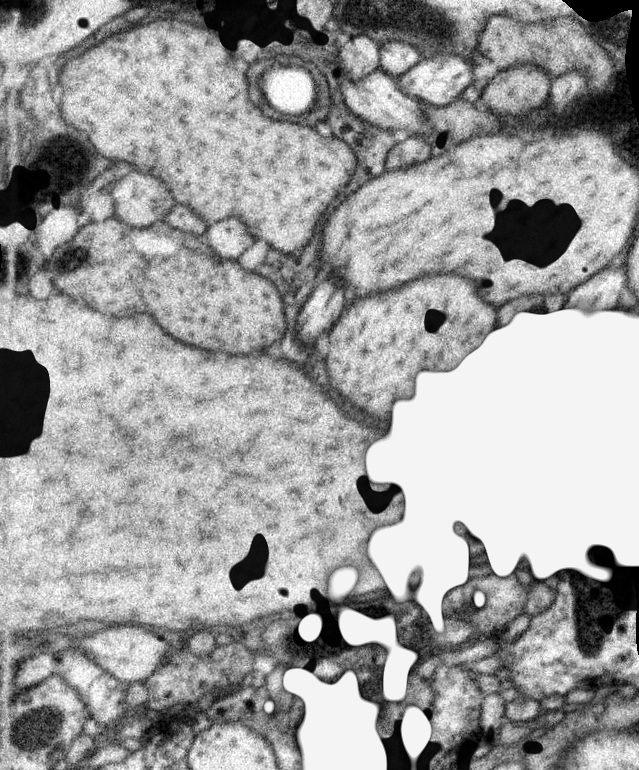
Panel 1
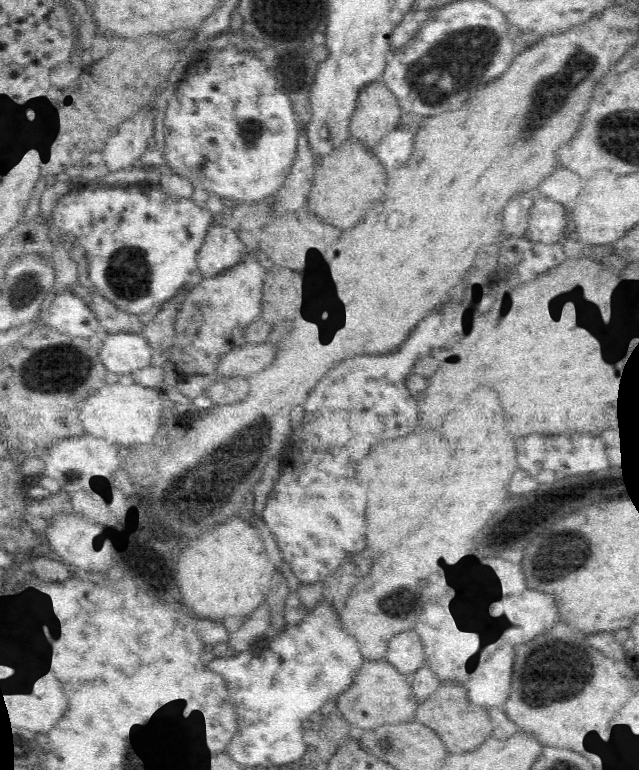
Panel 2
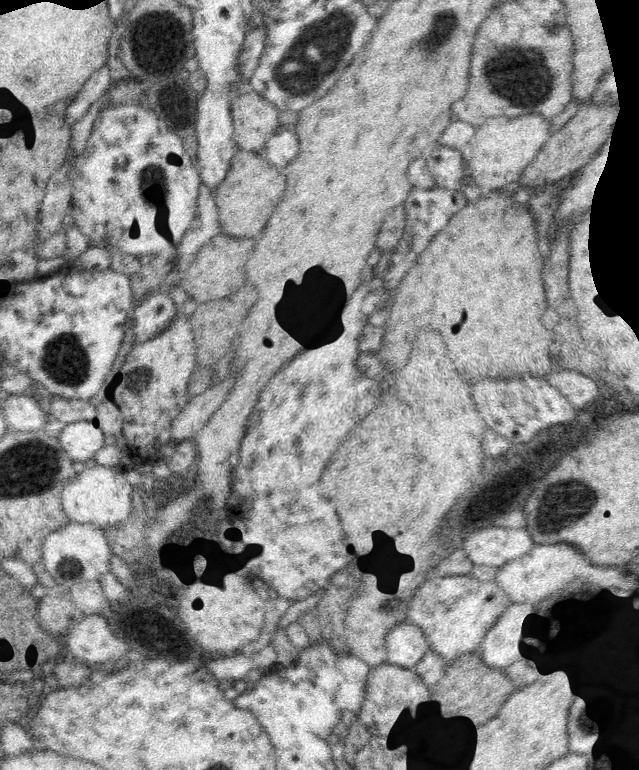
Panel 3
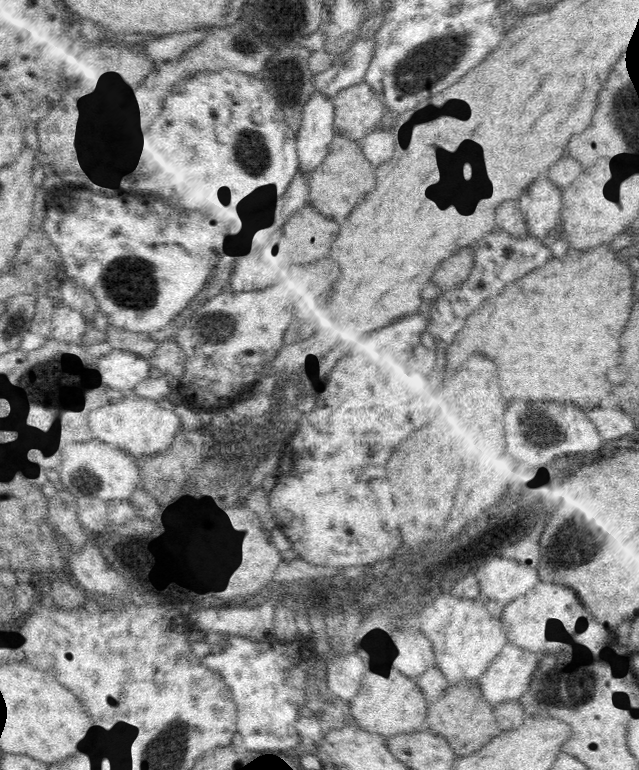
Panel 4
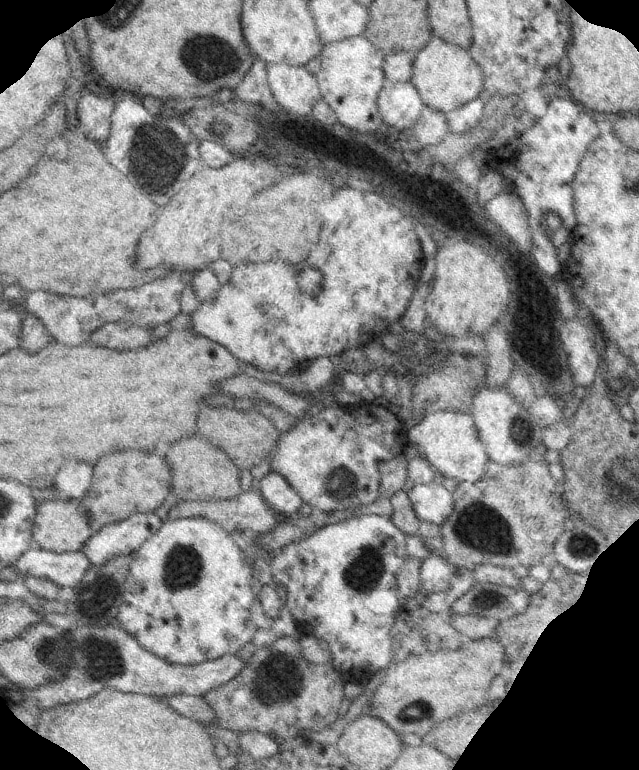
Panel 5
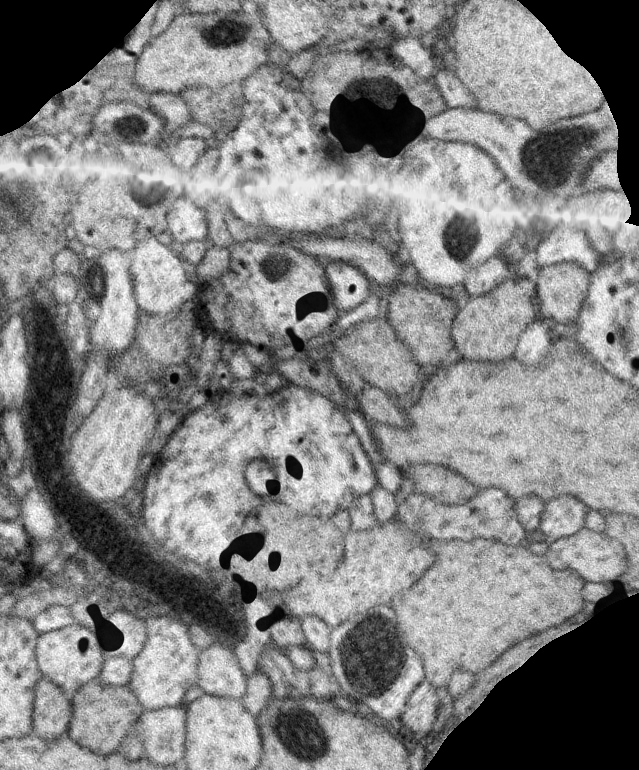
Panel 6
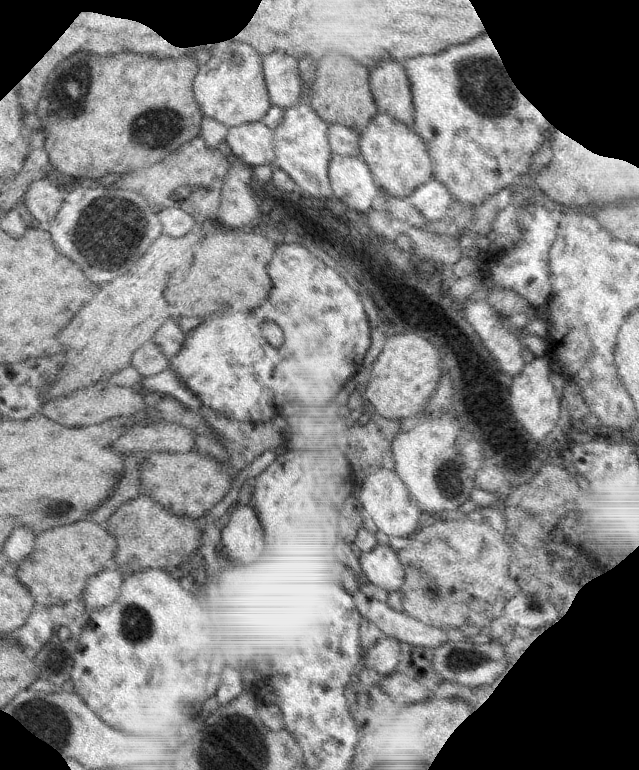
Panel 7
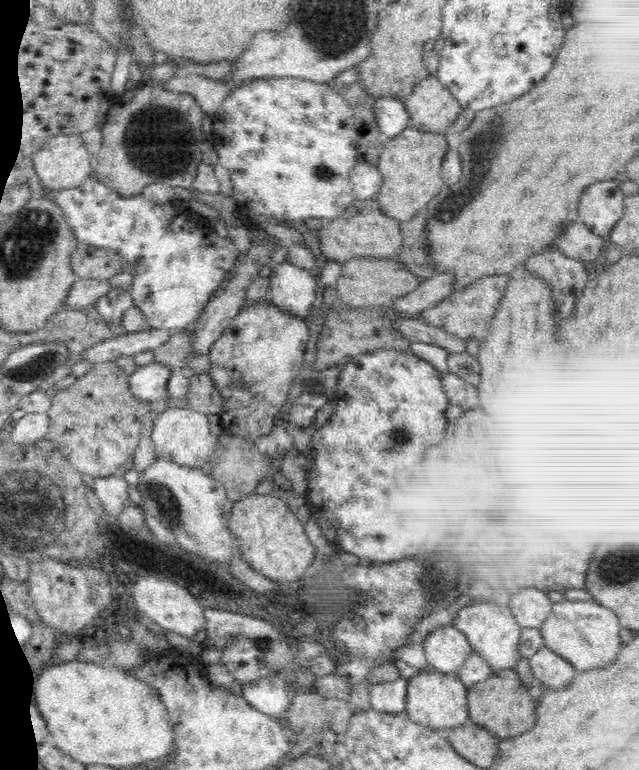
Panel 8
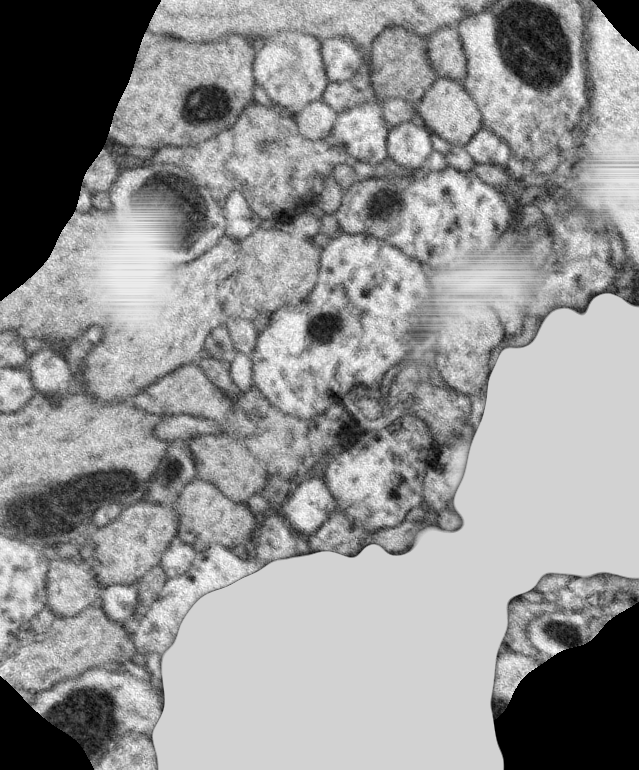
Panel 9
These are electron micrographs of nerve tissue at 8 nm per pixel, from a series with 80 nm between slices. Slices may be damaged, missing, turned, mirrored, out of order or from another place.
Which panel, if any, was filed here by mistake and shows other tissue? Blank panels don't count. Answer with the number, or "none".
1

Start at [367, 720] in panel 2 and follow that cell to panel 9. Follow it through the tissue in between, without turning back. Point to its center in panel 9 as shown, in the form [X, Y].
[446, 108]

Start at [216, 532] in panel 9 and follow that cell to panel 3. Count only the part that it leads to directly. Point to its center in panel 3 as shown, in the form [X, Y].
[217, 268]

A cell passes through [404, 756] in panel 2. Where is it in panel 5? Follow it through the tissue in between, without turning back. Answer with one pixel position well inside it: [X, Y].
[447, 14]

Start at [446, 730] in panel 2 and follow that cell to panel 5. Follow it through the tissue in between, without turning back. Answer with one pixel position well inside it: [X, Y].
[398, 22]

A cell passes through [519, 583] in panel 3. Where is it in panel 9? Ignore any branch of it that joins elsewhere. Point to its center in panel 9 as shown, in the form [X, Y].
[288, 69]

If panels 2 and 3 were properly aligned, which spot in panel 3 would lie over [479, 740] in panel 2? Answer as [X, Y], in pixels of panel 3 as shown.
[502, 708]

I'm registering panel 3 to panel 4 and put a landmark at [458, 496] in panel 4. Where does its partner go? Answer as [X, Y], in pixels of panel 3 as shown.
[420, 476]

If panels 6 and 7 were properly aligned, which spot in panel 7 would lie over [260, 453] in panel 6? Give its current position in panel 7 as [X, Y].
[279, 352]

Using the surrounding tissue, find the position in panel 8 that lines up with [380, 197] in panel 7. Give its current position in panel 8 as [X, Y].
[419, 663]

